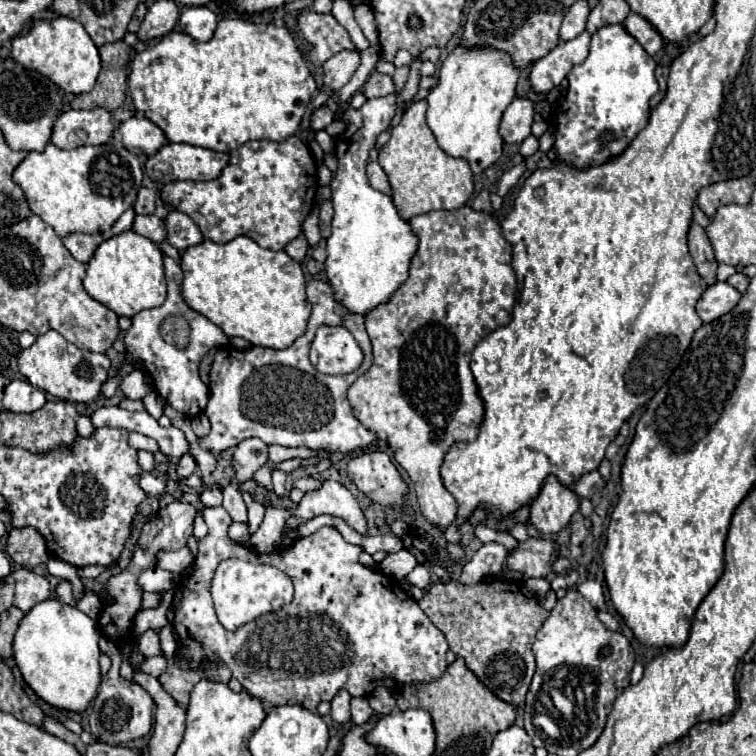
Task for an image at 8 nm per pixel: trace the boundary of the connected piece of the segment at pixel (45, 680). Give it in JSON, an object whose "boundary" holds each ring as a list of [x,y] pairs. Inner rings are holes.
{"boundary":[[[45,600],[31,608],[19,624],[13,642],[13,658],[29,688],[57,710],[83,712],[97,696],[99,674],[99,628],[81,610],[59,600]]]}

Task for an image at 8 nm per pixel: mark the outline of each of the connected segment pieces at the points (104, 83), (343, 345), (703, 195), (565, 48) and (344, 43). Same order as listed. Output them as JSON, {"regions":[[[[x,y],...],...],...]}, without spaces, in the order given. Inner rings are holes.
{"regions":[[[[123,40],[103,44],[99,48],[101,56],[101,74],[97,78],[95,88],[89,94],[75,96],[71,102],[71,108],[75,110],[93,110],[93,108],[105,108],[109,112],[117,110],[125,100],[127,90],[127,64],[129,54]]],[[[321,326],[311,344],[311,364],[321,374],[349,374],[363,362],[353,334],[343,326]]],[[[749,176],[715,182],[699,190],[697,204],[705,212],[705,216],[713,216],[723,204],[749,204],[753,194],[753,180]]],[[[583,30],[577,38],[561,42],[555,50],[537,60],[529,76],[533,90],[547,94],[553,86],[559,86],[559,82],[569,74],[569,70],[585,60],[589,52],[589,38],[591,34]]],[[[303,10],[297,16],[297,28],[313,46],[309,60],[315,66],[321,66],[341,50],[357,50],[349,32],[335,20],[333,14],[315,14]]]]}

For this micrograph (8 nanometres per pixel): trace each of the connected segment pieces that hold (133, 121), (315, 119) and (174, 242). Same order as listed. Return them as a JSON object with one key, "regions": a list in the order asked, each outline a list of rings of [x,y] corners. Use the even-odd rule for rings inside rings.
{"regions":[[[[145,116],[129,118],[117,126],[113,138],[119,140],[135,156],[153,156],[161,146],[167,144],[167,138],[159,126],[155,126]]],[[[321,106],[313,112],[311,126],[313,126],[313,130],[323,130],[333,122],[333,118],[335,118],[335,112],[329,106]]],[[[177,210],[169,212],[165,226],[167,226],[167,242],[177,250],[185,250],[187,246],[195,246],[203,242],[203,236],[197,224],[183,212],[177,212]]]]}

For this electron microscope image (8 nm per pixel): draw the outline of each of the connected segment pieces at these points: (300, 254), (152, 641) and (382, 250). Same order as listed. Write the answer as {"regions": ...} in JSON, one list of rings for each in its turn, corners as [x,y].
{"regions":[[[[299,234],[295,240],[291,240],[291,242],[287,244],[287,248],[285,248],[285,252],[287,252],[293,260],[297,260],[297,262],[301,262],[301,260],[307,256],[307,250],[309,250],[309,244],[307,244],[307,240],[305,240],[303,234]]],[[[147,630],[139,637],[139,650],[145,657],[159,655],[161,651],[159,634],[155,630]]],[[[387,94],[383,98],[371,98],[361,108],[345,108],[341,112],[341,120],[345,122],[345,130],[341,136],[335,138],[335,158],[337,158],[337,170],[331,180],[333,190],[333,228],[331,236],[327,238],[327,260],[325,260],[325,272],[329,278],[329,284],[333,286],[335,298],[349,308],[349,312],[367,314],[377,304],[387,302],[391,294],[407,280],[409,276],[409,264],[413,254],[417,252],[417,236],[409,224],[409,220],[403,220],[397,212],[397,206],[393,204],[391,196],[375,190],[367,180],[367,162],[371,146],[375,146],[377,136],[389,128],[391,118],[397,110],[397,98],[395,94]]]]}

